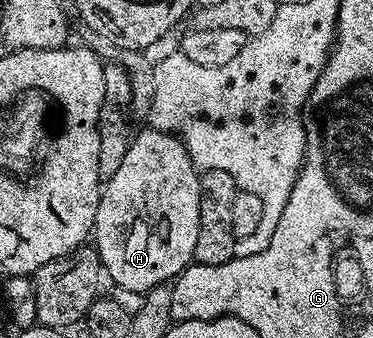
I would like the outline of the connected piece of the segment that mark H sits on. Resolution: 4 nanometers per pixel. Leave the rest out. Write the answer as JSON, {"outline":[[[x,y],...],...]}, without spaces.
{"outline":[[[152,126],[146,127],[146,132],[141,132],[132,137],[129,142],[127,155],[123,157],[123,163],[120,164],[119,170],[115,170],[115,175],[109,180],[104,181],[101,189],[101,201],[97,207],[95,214],[95,222],[93,223],[92,239],[95,241],[95,247],[99,258],[101,259],[101,267],[104,275],[114,280],[114,285],[123,290],[131,290],[132,292],[147,293],[155,286],[160,284],[168,284],[176,280],[184,268],[188,268],[194,263],[193,255],[195,254],[195,241],[199,239],[199,206],[201,205],[201,178],[197,168],[191,162],[188,150],[179,136],[174,136],[172,132],[160,132],[158,128]]]}

